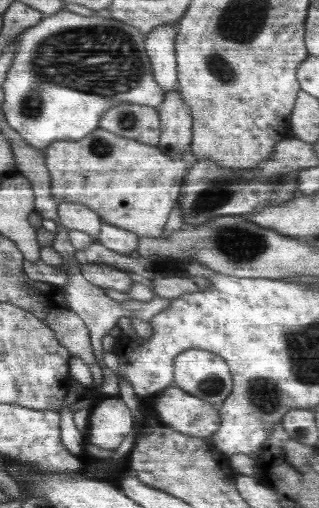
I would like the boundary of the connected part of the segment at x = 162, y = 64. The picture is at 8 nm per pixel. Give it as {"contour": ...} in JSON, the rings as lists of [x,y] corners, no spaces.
{"contour":[[[177,23],[161,26],[149,34],[146,39],[147,55],[150,57],[155,83],[165,92],[165,97],[170,91],[176,91],[179,87],[177,79],[176,51],[174,50],[174,39],[177,37]]]}

